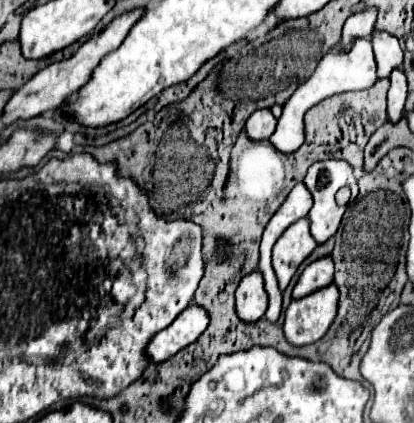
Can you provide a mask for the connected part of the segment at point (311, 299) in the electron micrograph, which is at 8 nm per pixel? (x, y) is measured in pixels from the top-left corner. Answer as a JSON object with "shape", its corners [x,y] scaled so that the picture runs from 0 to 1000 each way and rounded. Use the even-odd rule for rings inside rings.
{"shape":[[[797,669],[758,693],[710,707],[691,730],[686,787],[705,816],[749,816],[787,792],[816,740],[821,688]]]}

